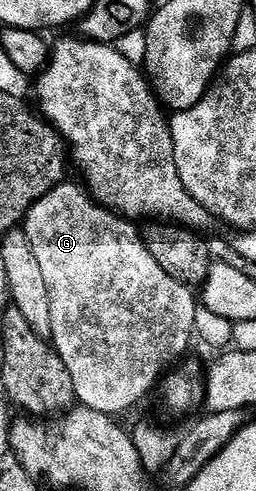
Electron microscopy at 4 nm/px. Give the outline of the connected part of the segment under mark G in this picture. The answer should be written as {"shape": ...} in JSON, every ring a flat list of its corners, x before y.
{"shape":[[64,183,57,186,49,195,40,199,33,208,27,212,25,228,27,238,33,247,33,255,37,255,37,264,41,267,45,287,49,290,49,307,53,307,53,331,50,335,50,342,59,352,59,357,69,367,69,376,73,378,75,388,75,400,82,408,101,411,112,415,127,413,134,405,139,405,147,397,151,388,160,384,161,378,176,364,175,360,187,349,187,344,193,340,195,333,194,315,197,308,197,297,190,288,182,285,173,275,165,275,165,270,158,265,157,259,149,255,149,247,145,247,140,226,134,220,120,217,112,209,104,209,90,192,82,184,70,185]]}

